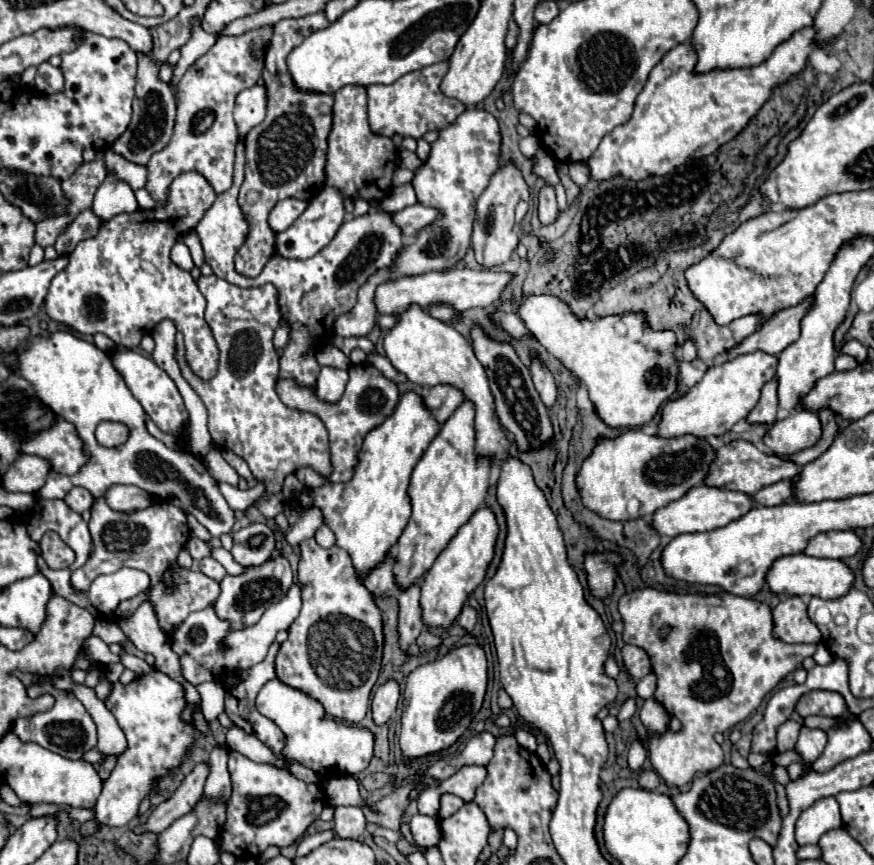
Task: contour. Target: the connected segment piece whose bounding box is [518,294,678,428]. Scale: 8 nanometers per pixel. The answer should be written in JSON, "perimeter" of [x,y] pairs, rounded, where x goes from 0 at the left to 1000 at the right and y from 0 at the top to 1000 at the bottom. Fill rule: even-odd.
{"perimeter":[[[606,342],[593,354],[593,363],[602,379],[616,391],[616,395],[634,409],[666,444],[675,451],[675,462],[682,469],[684,481],[700,495],[728,495],[744,488],[755,469],[771,455],[776,444],[776,416],[773,416],[773,388],[771,384],[757,382],[751,384],[737,372],[737,363],[716,363],[716,365],[693,365],[682,372],[661,370],[652,356],[636,347],[634,342]],[[712,370],[719,377],[719,388],[707,388],[703,384],[703,372]]]}

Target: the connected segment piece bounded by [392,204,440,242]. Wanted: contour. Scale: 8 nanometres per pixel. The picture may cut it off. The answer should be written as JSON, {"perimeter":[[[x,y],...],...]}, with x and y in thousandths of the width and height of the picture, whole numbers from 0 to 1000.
{"perimeter":[[[474,236],[474,238],[465,238],[455,245],[449,245],[449,257],[453,261],[458,261],[462,280],[469,280],[476,273],[476,268],[481,268],[481,264],[494,259],[494,254],[499,254],[499,250],[503,250],[503,245]]]}

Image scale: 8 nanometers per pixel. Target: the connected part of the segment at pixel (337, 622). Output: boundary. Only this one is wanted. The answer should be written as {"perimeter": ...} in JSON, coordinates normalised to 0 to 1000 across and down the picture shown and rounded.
{"perimeter":[[[359,622],[346,624],[339,668],[346,682],[346,705],[316,758],[316,782],[364,809],[373,825],[407,837],[421,823],[423,798],[435,777],[439,745],[435,705],[407,666],[398,638],[387,631],[371,636]]]}

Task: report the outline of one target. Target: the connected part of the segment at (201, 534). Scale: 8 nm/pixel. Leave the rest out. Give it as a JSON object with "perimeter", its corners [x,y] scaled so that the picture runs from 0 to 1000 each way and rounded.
{"perimeter":[[[208,588],[213,594],[215,609],[217,610],[217,617],[222,621],[229,622],[231,624],[239,624],[241,622],[238,613],[231,608],[220,594],[217,594],[214,590]]]}

